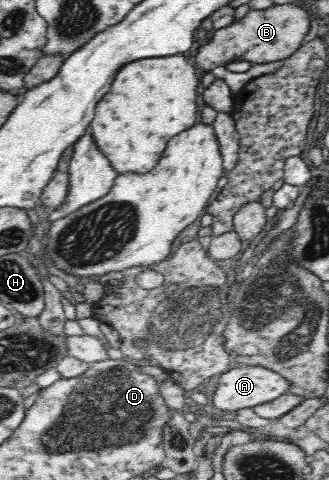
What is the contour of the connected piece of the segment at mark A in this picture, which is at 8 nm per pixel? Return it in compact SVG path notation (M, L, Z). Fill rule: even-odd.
M233 365L222 373L211 402L220 411L236 412L272 401L289 389L290 382L275 371L259 365Z

